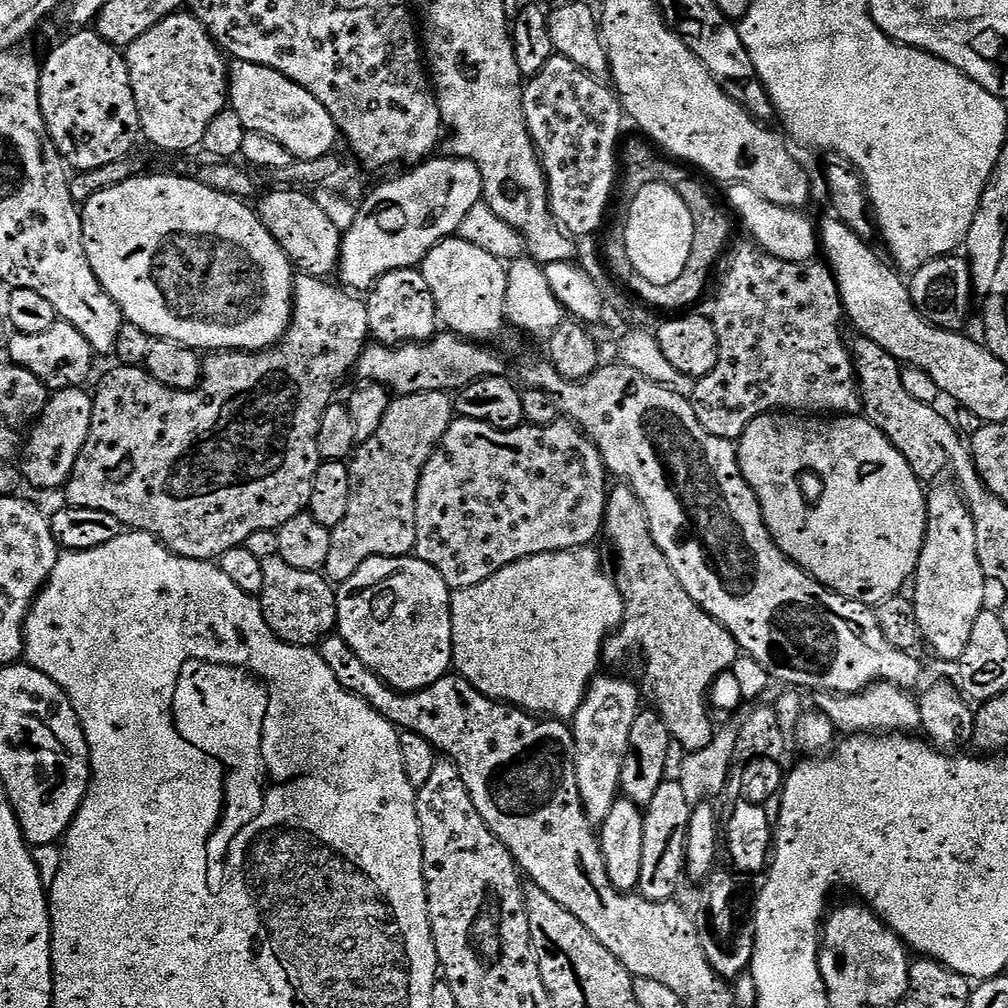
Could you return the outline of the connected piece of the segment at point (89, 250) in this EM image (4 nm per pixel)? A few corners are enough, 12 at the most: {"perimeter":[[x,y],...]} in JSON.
{"perimeter":[[143,174],[82,204],[125,321],[259,352],[294,265],[243,199]]}

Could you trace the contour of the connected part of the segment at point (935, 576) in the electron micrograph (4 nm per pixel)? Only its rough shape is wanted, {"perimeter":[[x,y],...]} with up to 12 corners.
{"perimeter":[[955,483],[926,492],[911,585],[919,635],[956,662],[985,611],[978,534]]}

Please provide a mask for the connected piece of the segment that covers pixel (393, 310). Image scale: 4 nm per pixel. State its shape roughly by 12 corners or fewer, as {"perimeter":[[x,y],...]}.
{"perimeter":[[423,271],[387,272],[366,296],[368,331],[383,345],[437,335]]}

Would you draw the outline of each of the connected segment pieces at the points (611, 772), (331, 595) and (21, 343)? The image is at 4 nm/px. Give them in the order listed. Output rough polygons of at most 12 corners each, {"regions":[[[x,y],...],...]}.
{"regions":[[[597,674],[570,720],[584,813],[605,820],[641,689]],[[260,560],[260,609],[299,648],[337,631],[336,594],[319,571]],[[74,326],[16,334],[12,360],[45,388],[87,385],[94,353]]]}

